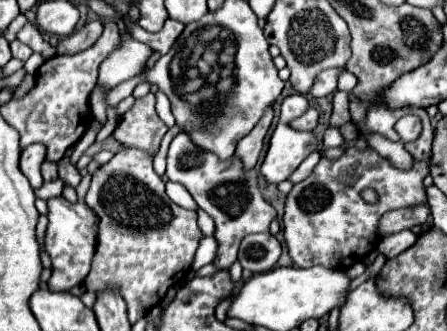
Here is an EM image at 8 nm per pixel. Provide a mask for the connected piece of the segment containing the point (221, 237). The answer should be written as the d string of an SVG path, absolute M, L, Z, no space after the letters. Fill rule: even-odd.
M180 132L168 148L166 176L172 182L176 180L184 184L188 192L194 196L196 204L214 218L214 238L218 242L214 266L220 270L228 270L236 262L238 246L246 234L268 232L270 222L276 218L274 206L262 196L258 188L258 174L254 170L244 170L238 156L220 160L216 154L200 150L186 132Z

